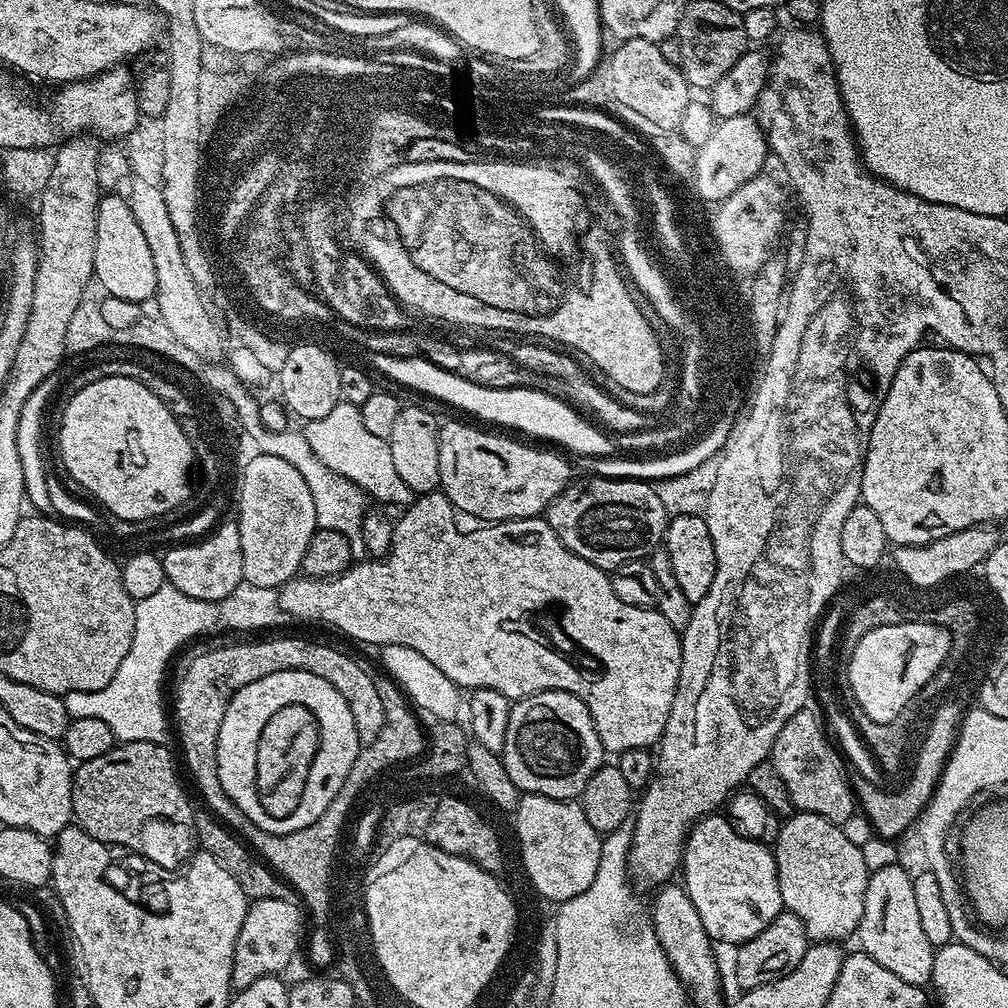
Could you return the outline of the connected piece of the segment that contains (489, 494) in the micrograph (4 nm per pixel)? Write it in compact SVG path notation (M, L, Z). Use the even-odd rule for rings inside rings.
M452 420L449 424L446 422L440 424L440 445L438 446L438 470L440 471L440 488L449 502L451 502L453 509L457 513L463 514L465 512L468 516L477 516L477 521L480 522L499 522L502 520L530 520L539 517L541 513L547 509L551 504L552 499L563 492L568 487L570 481L573 479L574 471L573 465L568 465L566 461L560 456L555 456L552 452L543 452L540 448L531 448L528 444L519 444L516 440L507 440L504 436L495 436L492 432L483 432L480 428L471 428L468 424L459 424L458 421Z

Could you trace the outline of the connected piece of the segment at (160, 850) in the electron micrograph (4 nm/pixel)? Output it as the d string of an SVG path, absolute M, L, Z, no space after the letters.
M145 740L117 743L99 758L77 763L72 777L75 823L98 842L130 846L157 869L179 869L193 855L198 841L194 804L184 793L176 764L178 768L177 757L172 757L168 746Z

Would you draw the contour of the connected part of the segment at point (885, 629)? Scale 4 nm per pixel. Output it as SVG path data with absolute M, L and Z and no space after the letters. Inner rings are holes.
M920 619L911 623L878 626L878 630L870 630L870 634L862 637L852 656L846 660L846 675L852 687L852 696L856 699L855 707L879 724L899 721L896 719L905 715L917 689L924 685L924 680L933 677L932 668L936 668L935 664L940 664L943 655L950 652L951 642L947 637L942 638L939 630L924 629L924 620Z

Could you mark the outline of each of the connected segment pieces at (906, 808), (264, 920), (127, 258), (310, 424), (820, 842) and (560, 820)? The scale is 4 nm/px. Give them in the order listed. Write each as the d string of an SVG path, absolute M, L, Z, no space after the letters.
M957 707L944 708L932 725L928 741L918 744L920 753L916 756L916 769L908 780L908 785L901 792L883 792L880 786L868 780L857 779L854 784L854 795L858 801L859 811L868 815L872 823L871 830L877 837L897 838L903 837L910 825L915 822L924 811L925 806L932 800L936 792L936 784L944 772L948 757L952 755L952 748L956 745L956 737L960 734L962 717L957 713Z
M262 898L251 901L246 910L246 918L242 918L242 930L238 930L238 942L234 946L233 989L250 986L250 982L258 982L258 978L283 973L290 958L301 951L306 936L304 920L306 924L305 913L295 899Z
M108 196L96 206L96 262L94 276L105 288L109 297L123 302L130 300L151 301L157 293L156 270L150 246L146 244L146 234L134 218L131 203L123 196Z
M341 400L326 417L307 421L304 433L318 458L335 467L341 476L359 485L371 499L398 504L400 508L415 500L416 493L406 486L394 467L387 440L377 438L367 430L360 407L354 403Z
M796 812L787 817L781 823L780 833L776 836L774 841L774 855L776 858L776 873L778 874L778 890L782 894L782 902L787 911L798 914L798 918L802 922L802 926L806 930L809 941L812 942L844 942L848 935L855 933L859 929L862 922L862 910L864 909L864 899L866 898L866 886L868 885L868 878L870 871L863 862L863 850L859 843L851 840L850 837L844 833L845 829L841 825L830 822L826 818L822 818L818 814L810 814L809 812Z
M524 794L520 797L514 819L516 836L520 839L520 856L528 871L528 880L540 896L563 902L578 898L582 890L590 890L594 874L598 874L601 833L586 822L586 814L579 803L555 800L549 796Z

